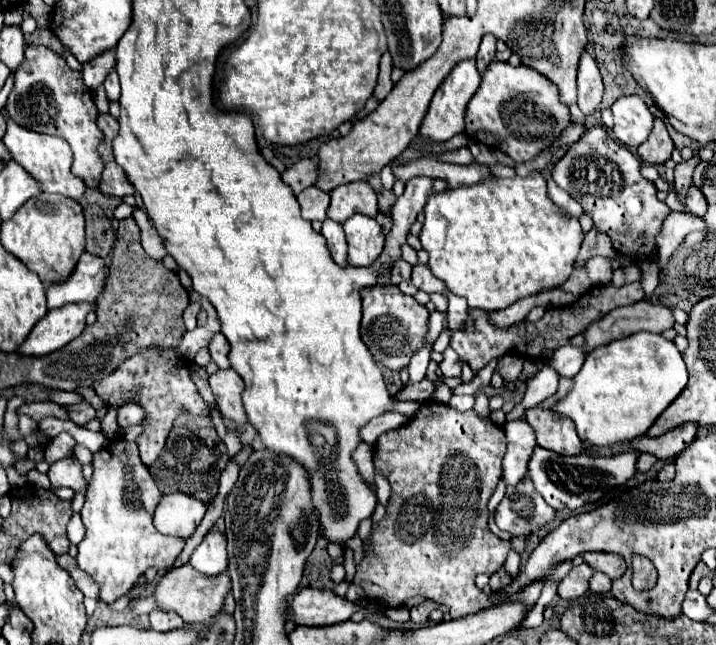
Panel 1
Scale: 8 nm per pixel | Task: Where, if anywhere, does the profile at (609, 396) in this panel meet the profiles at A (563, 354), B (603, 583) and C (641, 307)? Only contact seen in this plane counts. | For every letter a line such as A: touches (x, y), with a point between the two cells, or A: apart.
A: touches (581, 366)
B: apart
C: touches (623, 338)

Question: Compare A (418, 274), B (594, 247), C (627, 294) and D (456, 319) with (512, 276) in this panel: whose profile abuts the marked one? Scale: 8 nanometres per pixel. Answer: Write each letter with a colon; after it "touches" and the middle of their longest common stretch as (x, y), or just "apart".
A: touches (436, 276)
B: touches (577, 253)
C: touches (477, 308)
D: touches (460, 296)

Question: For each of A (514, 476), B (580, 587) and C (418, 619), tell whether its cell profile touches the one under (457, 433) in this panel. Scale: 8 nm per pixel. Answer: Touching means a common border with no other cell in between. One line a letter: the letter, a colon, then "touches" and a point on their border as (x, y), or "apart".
A: touches (505, 451)
B: touches (567, 574)
C: touches (434, 601)

